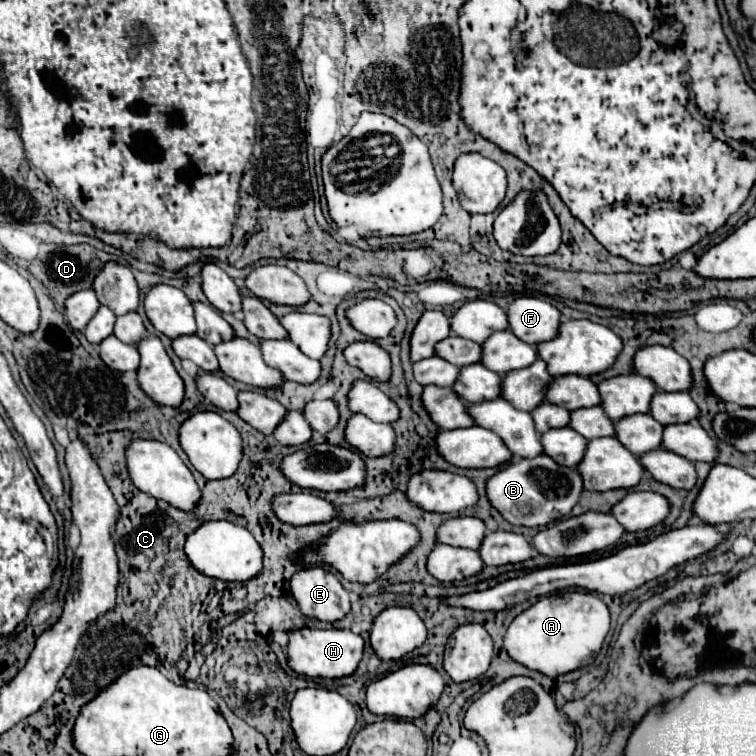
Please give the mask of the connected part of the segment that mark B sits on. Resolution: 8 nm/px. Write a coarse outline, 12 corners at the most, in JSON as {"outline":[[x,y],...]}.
{"outline":[[518,458],[488,480],[492,506],[520,526],[572,512],[576,468]]}

